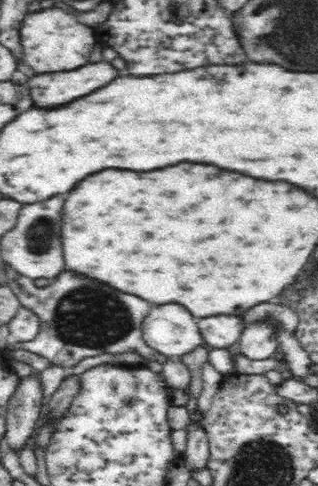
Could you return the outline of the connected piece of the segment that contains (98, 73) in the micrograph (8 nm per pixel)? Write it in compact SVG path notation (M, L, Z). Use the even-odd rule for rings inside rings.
M92 62L72 72L40 74L30 77L26 84L36 104L68 104L72 98L92 94L98 88L108 86L112 80L122 76L112 62Z

